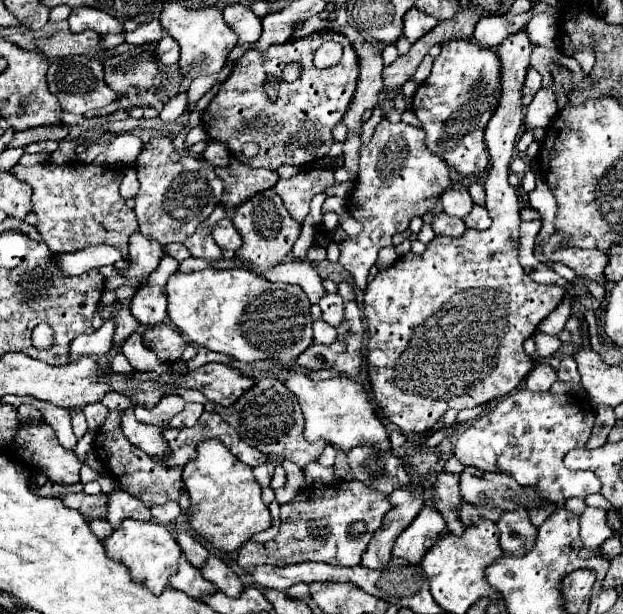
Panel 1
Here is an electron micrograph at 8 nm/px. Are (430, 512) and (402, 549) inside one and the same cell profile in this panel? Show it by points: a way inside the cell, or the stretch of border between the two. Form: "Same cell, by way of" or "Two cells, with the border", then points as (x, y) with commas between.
Same cell, by way of (414, 532)

